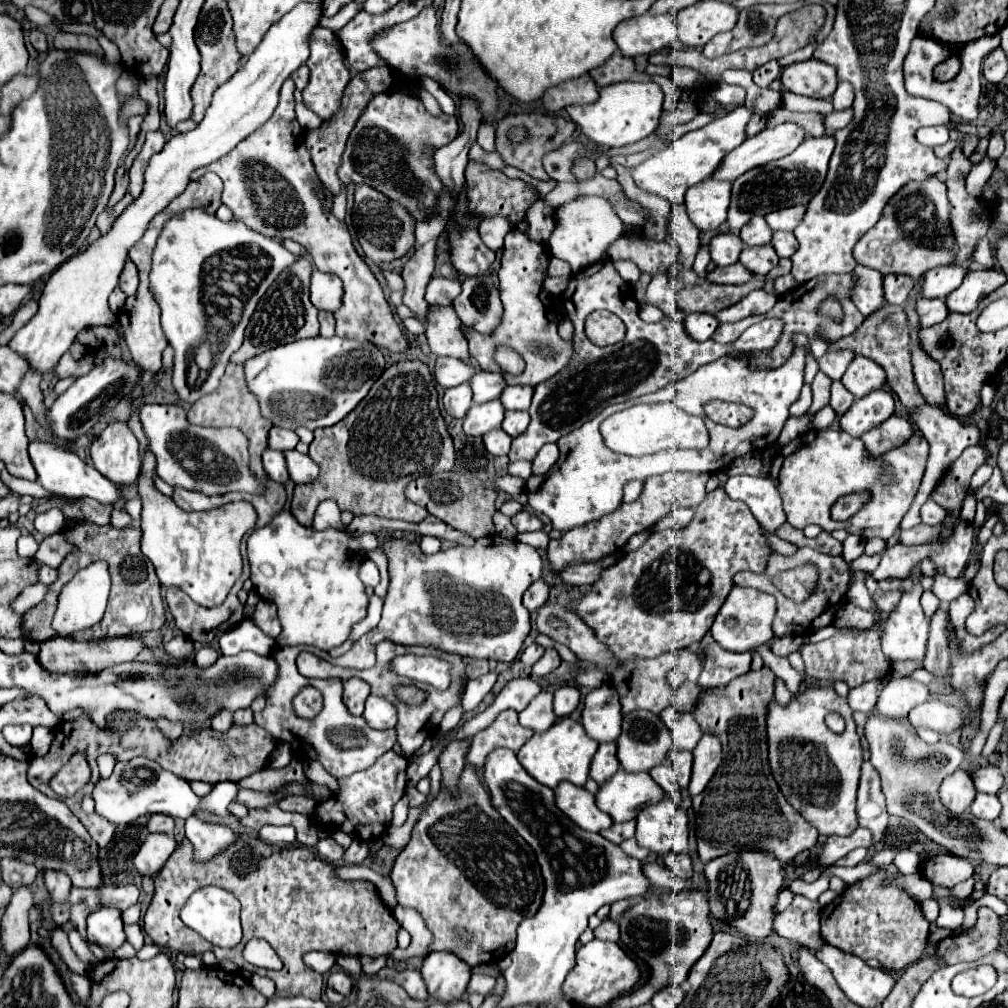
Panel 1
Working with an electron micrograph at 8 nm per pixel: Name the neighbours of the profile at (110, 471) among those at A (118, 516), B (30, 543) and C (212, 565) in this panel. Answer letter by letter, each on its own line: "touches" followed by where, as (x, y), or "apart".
A: apart
B: apart
C: touches (140, 469)

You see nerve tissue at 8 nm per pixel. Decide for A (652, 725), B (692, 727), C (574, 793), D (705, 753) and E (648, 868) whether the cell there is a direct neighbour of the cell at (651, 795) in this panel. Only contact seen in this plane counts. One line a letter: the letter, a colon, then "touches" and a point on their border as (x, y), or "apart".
A: touches (633, 772)
B: apart
C: touches (602, 810)
D: apart
E: apart

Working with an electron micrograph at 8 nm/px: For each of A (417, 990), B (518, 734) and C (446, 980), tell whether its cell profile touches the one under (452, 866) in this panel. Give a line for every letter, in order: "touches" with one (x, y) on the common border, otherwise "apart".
A: apart
B: touches (471, 763)
C: touches (453, 954)

